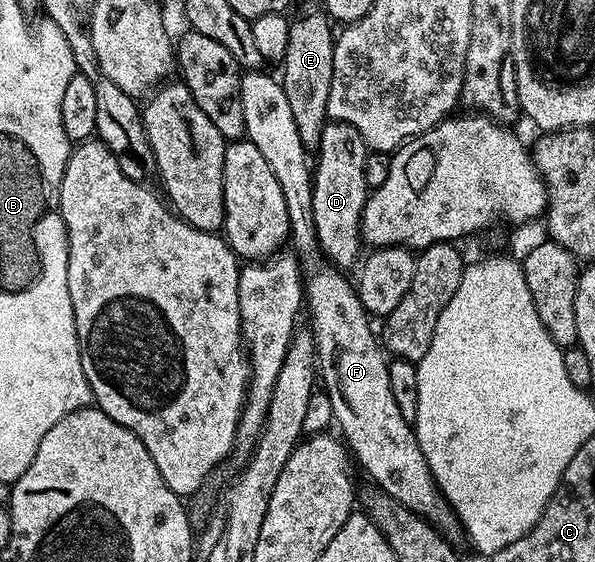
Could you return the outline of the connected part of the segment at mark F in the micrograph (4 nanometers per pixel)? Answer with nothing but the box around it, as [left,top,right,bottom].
[303,260,458,531]

